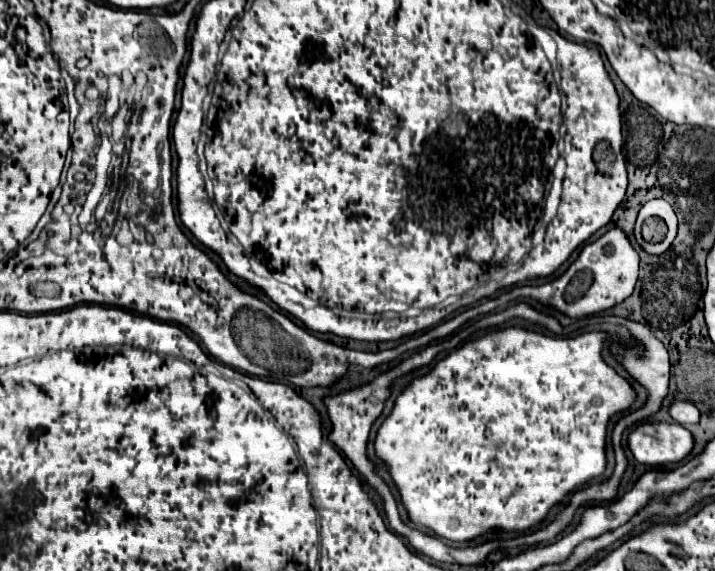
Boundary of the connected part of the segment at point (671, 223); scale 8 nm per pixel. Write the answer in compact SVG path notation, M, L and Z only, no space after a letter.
M662 198L650 200L646 206L642 206L642 210L640 210L640 214L638 214L638 220L636 220L636 226L640 228L642 222L644 222L646 218L650 218L650 216L662 218L662 220L666 222L666 226L668 226L668 232L670 232L670 228L674 230L674 226L678 226L678 222L676 222L676 212L674 212L672 206Z

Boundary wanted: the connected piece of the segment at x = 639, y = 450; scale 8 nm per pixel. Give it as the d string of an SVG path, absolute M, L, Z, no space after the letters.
M642 422L628 436L634 460L648 466L676 464L690 454L692 434L676 422Z

